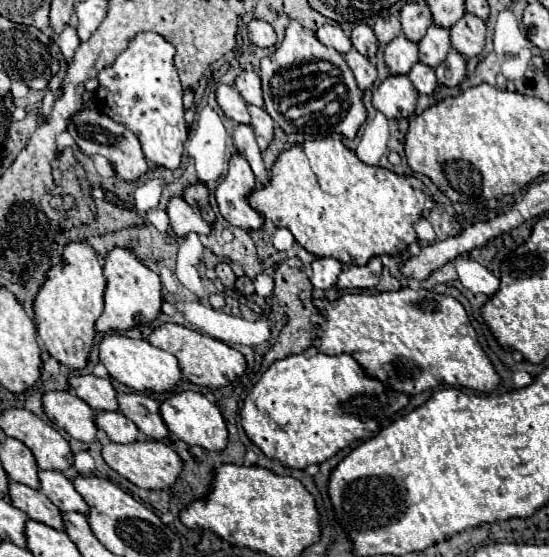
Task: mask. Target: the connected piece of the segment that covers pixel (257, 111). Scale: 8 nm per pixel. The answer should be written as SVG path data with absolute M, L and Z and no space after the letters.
M249 105L249 115L251 115L251 127L255 131L255 137L257 137L257 143L259 143L259 149L265 151L267 145L273 141L273 119L269 117L269 113L261 107L253 107Z

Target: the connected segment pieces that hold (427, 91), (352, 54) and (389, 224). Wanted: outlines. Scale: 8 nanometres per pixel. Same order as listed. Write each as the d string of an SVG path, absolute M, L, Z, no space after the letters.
M415 63L413 69L409 71L407 75L413 83L413 87L421 93L421 95L431 95L437 87L437 77L435 77L435 71L423 63Z
M351 49L351 51L345 55L345 61L347 61L349 69L353 71L355 81L357 81L357 85L361 87L361 91L369 89L369 87L375 83L375 79L377 79L377 69L369 63L367 57L363 57L361 53L357 53L355 49Z
M331 136L307 140L283 151L271 167L269 185L253 191L249 203L277 227L289 229L297 243L309 253L317 257L333 257L343 265L365 265L373 257L397 255L411 243L417 243L415 223L423 217L423 211L431 211L435 205L429 189L417 177L365 165L341 143L341 139Z

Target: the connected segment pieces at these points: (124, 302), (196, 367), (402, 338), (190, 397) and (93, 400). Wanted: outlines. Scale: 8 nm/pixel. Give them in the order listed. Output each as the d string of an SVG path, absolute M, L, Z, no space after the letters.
M115 247L105 257L103 273L107 279L107 287L105 287L105 297L103 297L105 311L97 319L97 325L95 325L99 333L127 331L127 329L133 329L137 325L145 325L157 319L157 315L161 313L161 303L163 303L159 275L147 269L129 249Z
M165 323L159 329L155 329L153 335L149 337L149 343L163 351L173 353L181 365L183 375L191 383L209 387L209 389L217 389L217 387L225 387L229 383L234 383L245 373L245 367L247 367L245 357L237 349L229 347L227 343L219 339L213 339L209 335L203 335L199 331L193 331L189 327L175 325L175 323Z
M405 287L377 295L343 295L337 301L317 299L315 305L325 317L317 349L327 355L353 355L371 377L391 389L407 395L441 387L465 387L491 393L501 385L501 377L481 349L465 307L449 295Z
M183 391L183 393L177 393L169 399L165 399L161 405L161 415L163 415L163 421L167 423L173 439L181 439L187 445L199 445L199 447L209 449L209 451L223 451L227 447L227 435L229 433L227 433L223 415L201 393Z
M77 375L69 377L71 389L95 411L119 411L117 393L107 379L99 379L95 375Z

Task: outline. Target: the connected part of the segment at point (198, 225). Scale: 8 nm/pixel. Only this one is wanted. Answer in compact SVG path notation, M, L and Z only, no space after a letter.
M173 197L169 201L167 215L171 219L171 229L177 237L185 237L189 233L199 233L199 235L209 235L211 233L211 227L203 221L199 209L191 207L181 197Z

